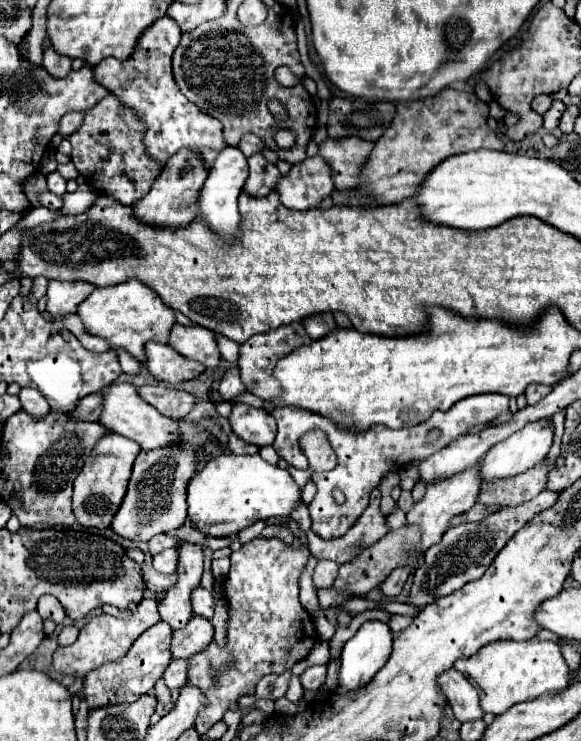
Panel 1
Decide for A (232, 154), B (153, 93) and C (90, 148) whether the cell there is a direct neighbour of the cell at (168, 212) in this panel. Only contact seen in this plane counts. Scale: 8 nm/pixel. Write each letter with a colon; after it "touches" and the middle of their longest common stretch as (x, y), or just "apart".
A: touches (199, 191)
B: touches (191, 150)
C: touches (150, 187)

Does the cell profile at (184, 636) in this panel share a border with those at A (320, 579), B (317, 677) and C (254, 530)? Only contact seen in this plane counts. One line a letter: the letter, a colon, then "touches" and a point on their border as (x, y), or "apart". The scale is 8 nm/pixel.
A: apart
B: apart
C: apart

